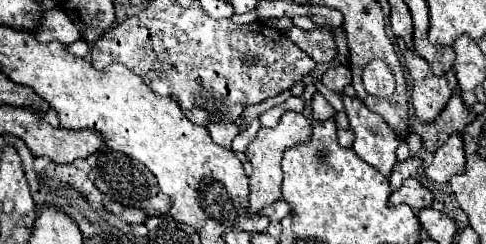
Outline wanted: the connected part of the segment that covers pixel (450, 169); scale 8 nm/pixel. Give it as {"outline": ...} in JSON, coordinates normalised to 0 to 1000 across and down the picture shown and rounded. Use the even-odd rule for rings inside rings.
{"outline":[[[928,549],[924,574],[895,623],[891,664],[874,689],[879,730],[895,746],[924,746],[928,721],[957,705],[957,607],[944,549]]]}

